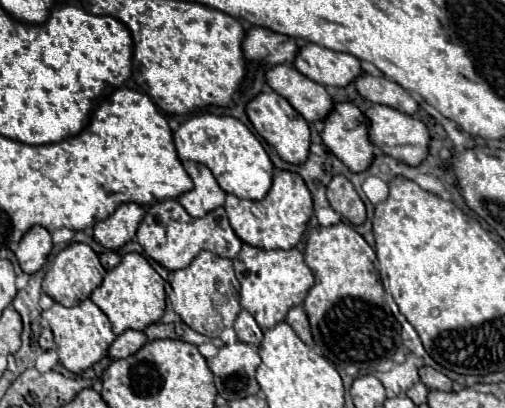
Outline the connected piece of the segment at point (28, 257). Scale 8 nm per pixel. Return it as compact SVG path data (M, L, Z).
M34 225L32 229L28 229L16 249L16 257L22 271L36 273L44 265L50 249L52 249L52 237L44 227Z

